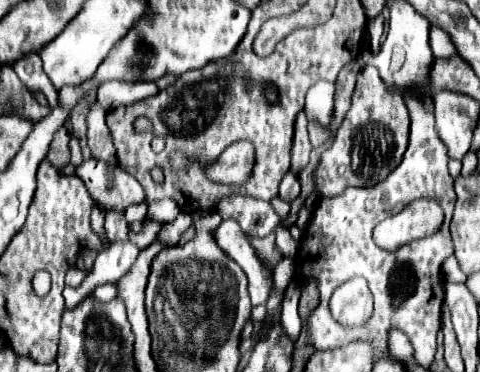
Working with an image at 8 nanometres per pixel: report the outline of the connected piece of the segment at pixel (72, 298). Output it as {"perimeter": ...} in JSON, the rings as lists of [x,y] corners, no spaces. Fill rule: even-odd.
{"perimeter":[[[117,242],[111,244],[111,248],[99,252],[95,259],[95,266],[81,285],[77,288],[65,288],[63,298],[67,308],[75,308],[83,296],[87,296],[96,286],[117,282],[123,274],[129,272],[135,258],[139,254],[139,248],[131,242]]]}

